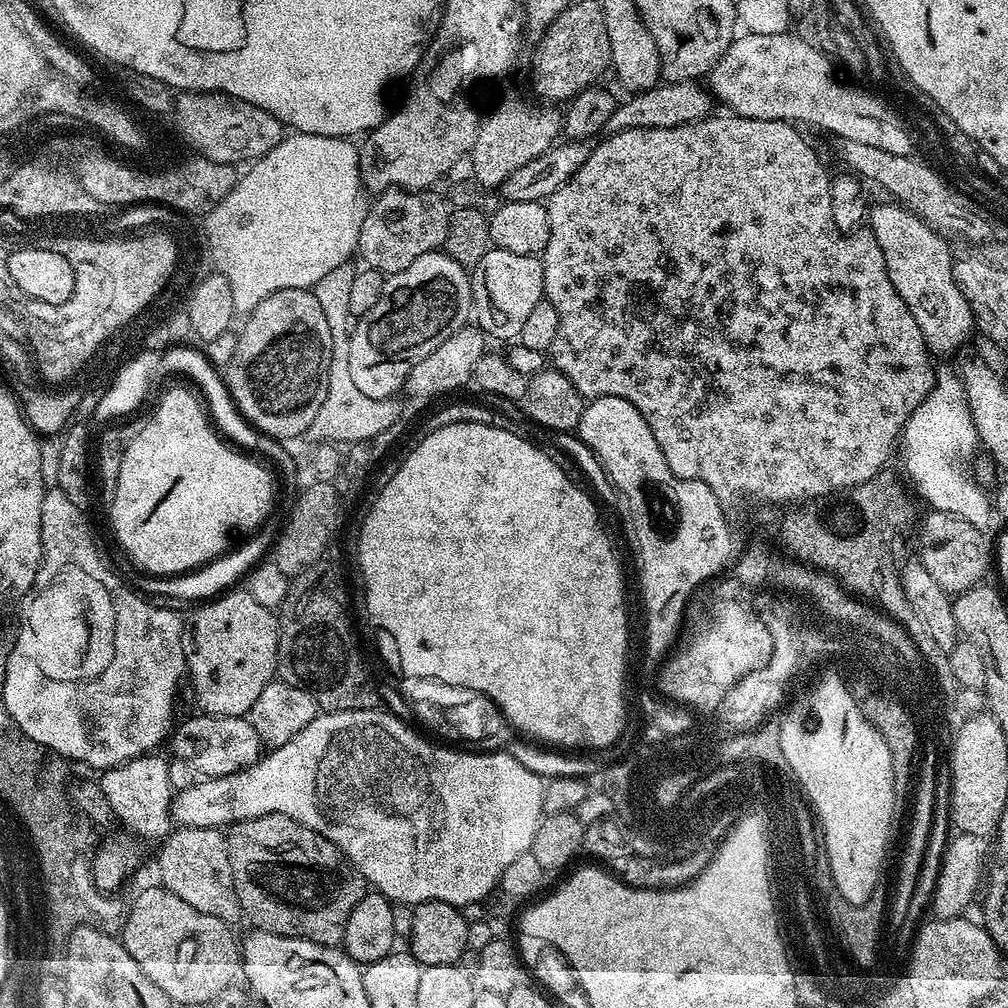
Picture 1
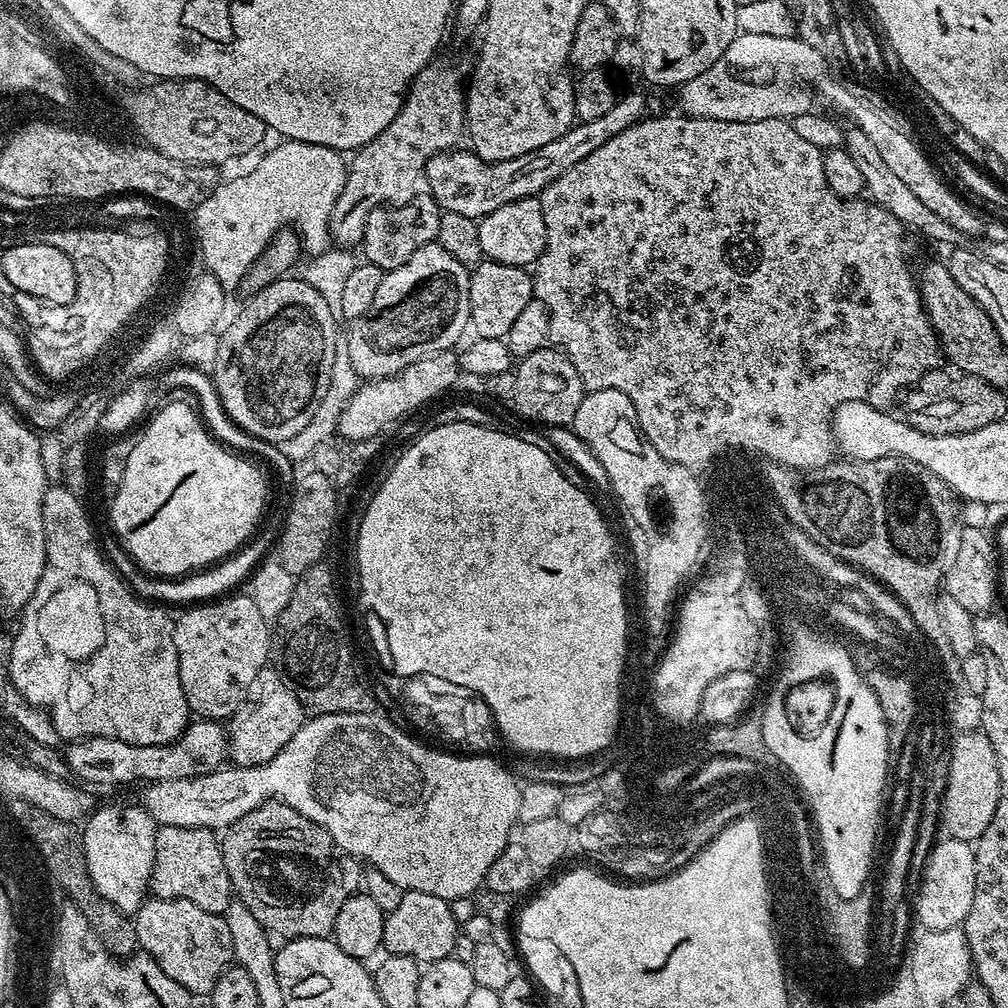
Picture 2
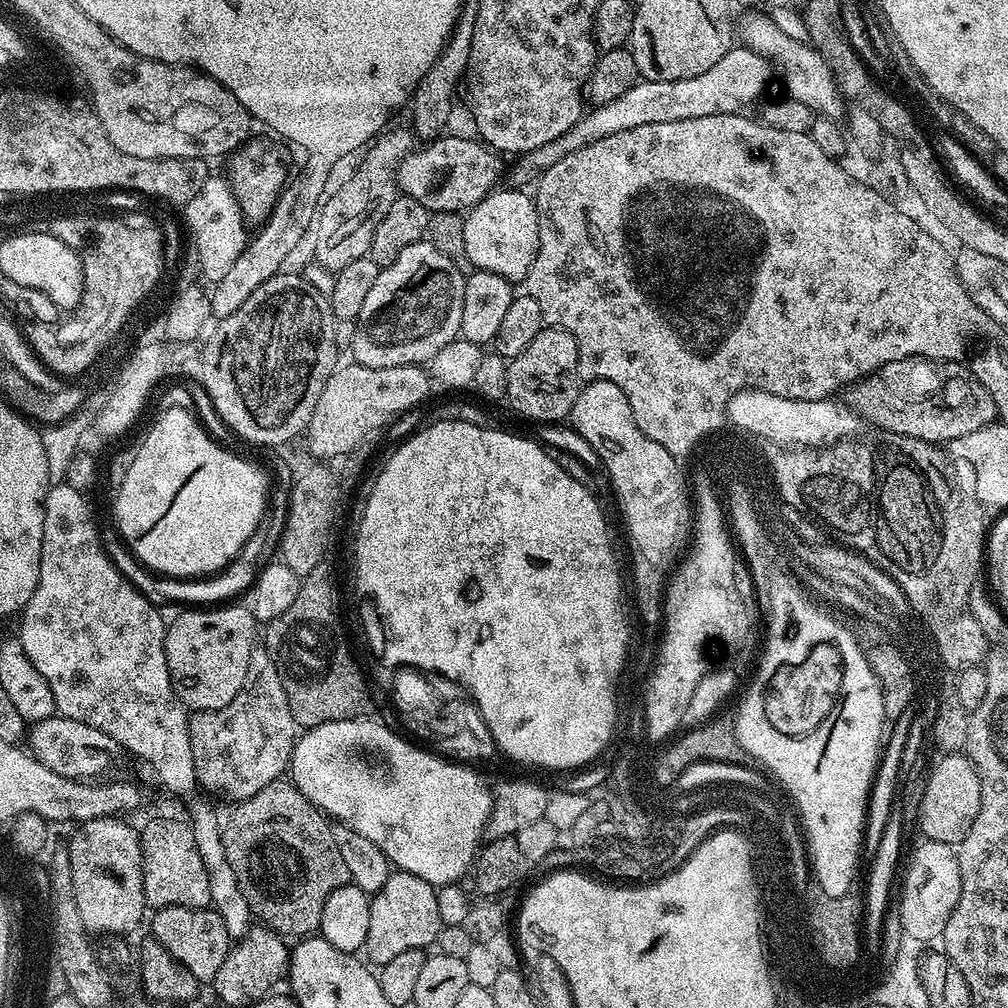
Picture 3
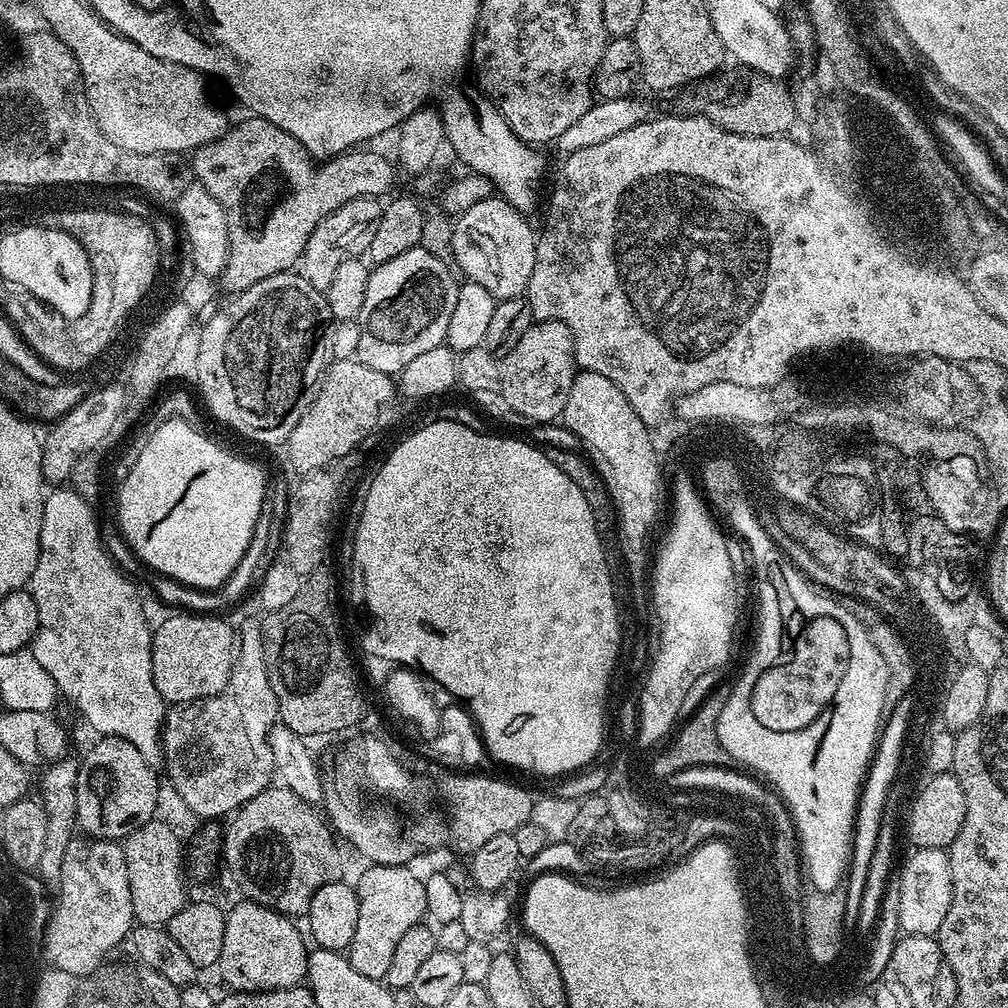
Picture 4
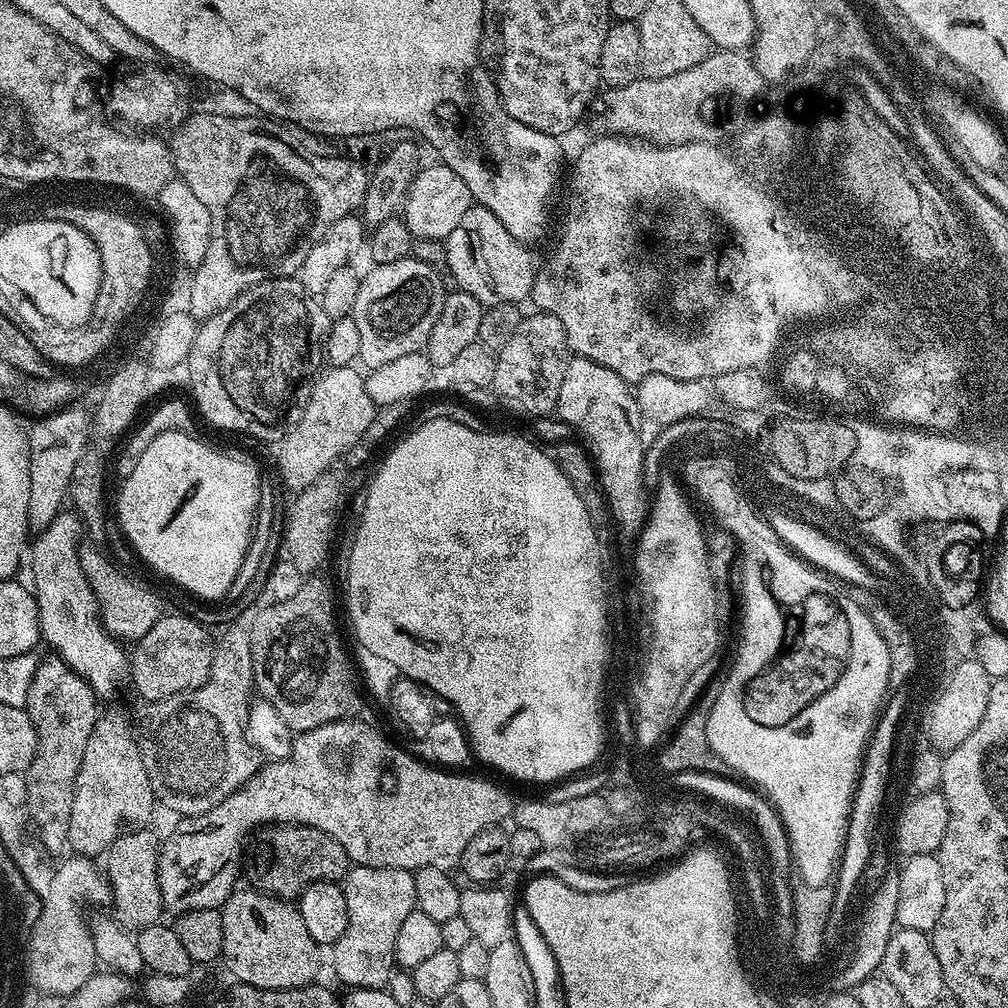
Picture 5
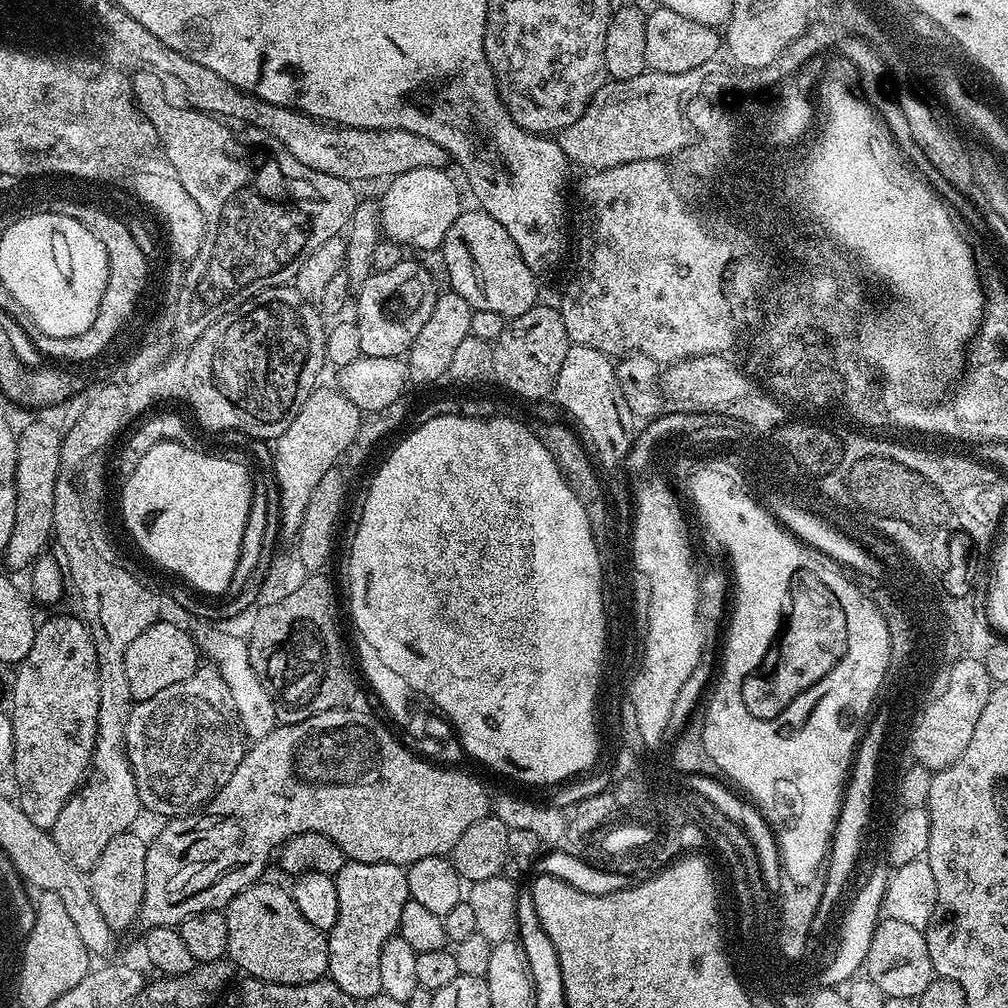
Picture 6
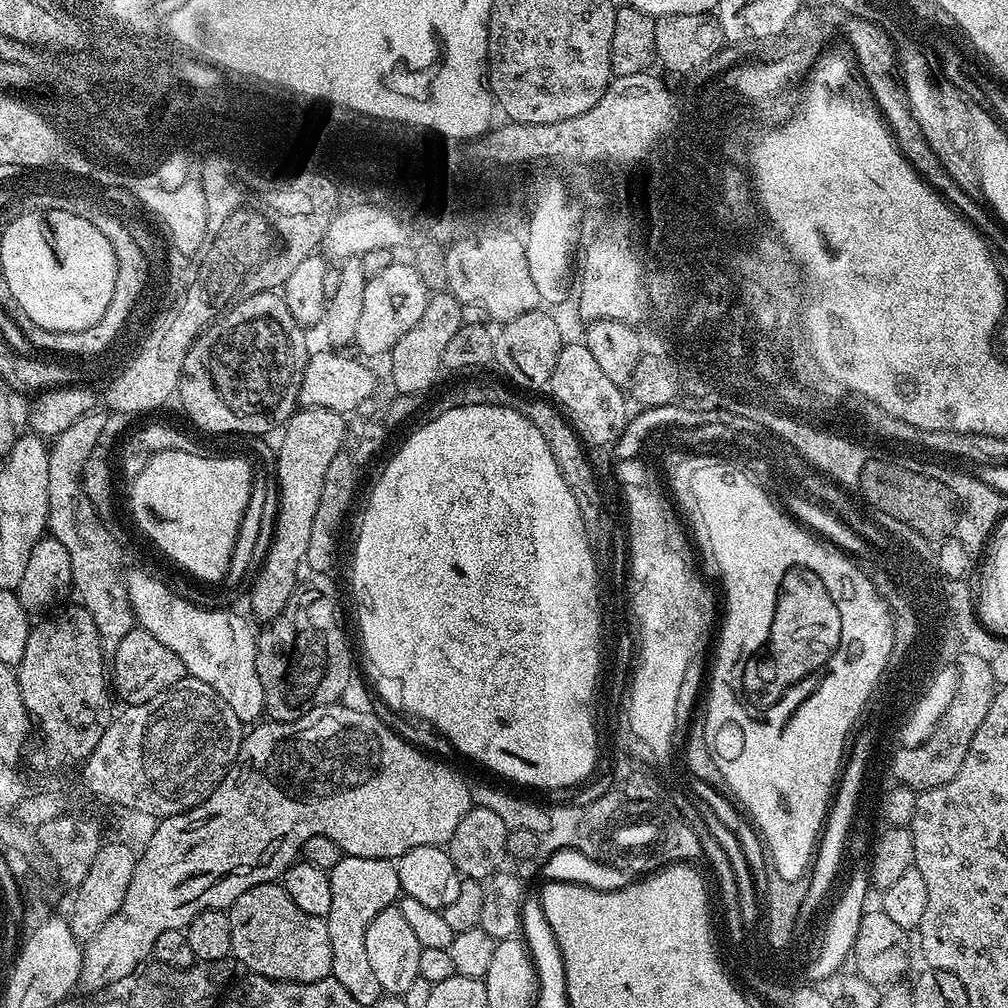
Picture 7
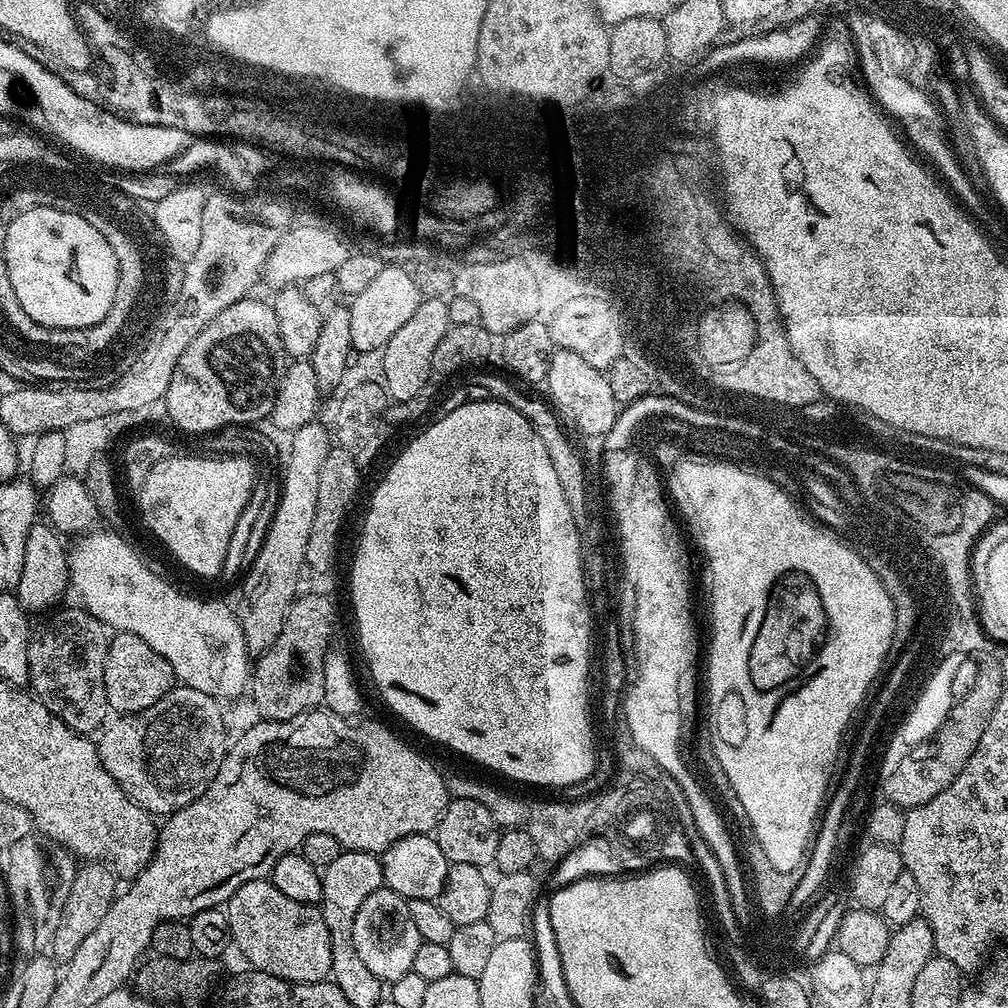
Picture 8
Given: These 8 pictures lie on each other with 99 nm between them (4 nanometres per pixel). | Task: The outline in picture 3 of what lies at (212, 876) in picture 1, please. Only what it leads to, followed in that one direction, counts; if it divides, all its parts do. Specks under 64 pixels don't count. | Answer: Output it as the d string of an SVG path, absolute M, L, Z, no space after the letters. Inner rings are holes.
M156 816L139 829L144 855L144 903L149 909L186 906L207 908L211 905L210 878L194 842L194 830L187 819Z

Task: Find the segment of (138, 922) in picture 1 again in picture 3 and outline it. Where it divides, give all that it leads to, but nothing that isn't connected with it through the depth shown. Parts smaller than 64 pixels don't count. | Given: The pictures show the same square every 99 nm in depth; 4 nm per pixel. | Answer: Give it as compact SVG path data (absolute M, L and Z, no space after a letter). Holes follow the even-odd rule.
M170 906L158 908L151 913L152 932L155 943L160 944L190 974L194 974L197 982L210 982L222 970L222 962L226 962L230 947L230 937L222 918L211 907L187 908L186 906Z

